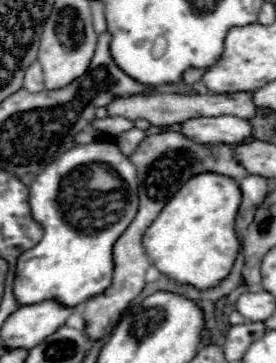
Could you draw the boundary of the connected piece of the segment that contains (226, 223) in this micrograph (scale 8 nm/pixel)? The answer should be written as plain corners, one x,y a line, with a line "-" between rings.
217,172
191,176
191,180
187,180
187,184
165,204
143,236
143,246
151,262
159,272
179,284
191,284
195,288
219,284
229,274
239,252
239,240
235,236
239,204
239,184
229,176
219,176

